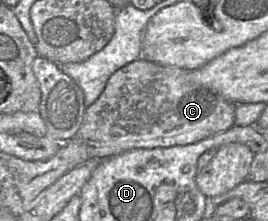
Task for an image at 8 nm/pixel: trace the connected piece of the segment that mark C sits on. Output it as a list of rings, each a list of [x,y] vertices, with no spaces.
[[[139,58],[110,76],[99,98],[86,108],[76,137],[86,143],[90,161],[135,149],[189,145],[231,128],[235,107],[199,84],[198,69],[161,66]]]

